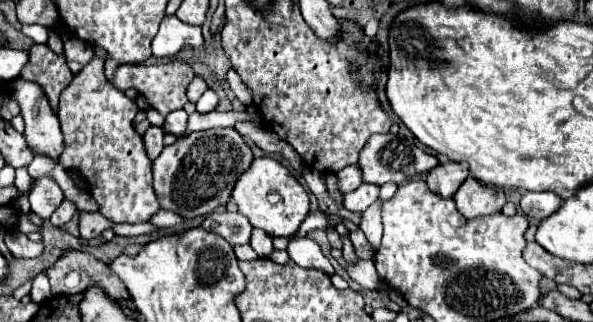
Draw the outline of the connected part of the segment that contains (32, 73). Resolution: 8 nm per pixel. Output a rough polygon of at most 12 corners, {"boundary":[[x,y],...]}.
{"boundary":[[45,44],[29,48],[21,78],[41,84],[57,110],[59,94],[71,82],[65,56]]}

